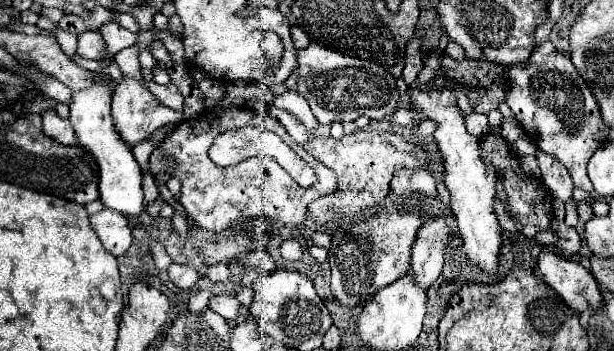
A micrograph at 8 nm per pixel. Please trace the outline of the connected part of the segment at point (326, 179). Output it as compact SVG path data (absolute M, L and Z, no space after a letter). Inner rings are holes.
M231 108L225 110L223 114L217 114L215 110L205 110L203 114L199 114L197 118L191 118L183 124L179 124L173 134L159 146L153 150L151 154L151 174L165 174L171 172L173 176L181 178L181 204L187 210L187 214L193 218L193 222L205 230L213 230L213 232L223 232L231 226L235 226L237 220L247 220L247 218L255 218L255 216L265 216L265 218L273 218L277 222L283 222L285 226L297 228L303 226L305 216L307 216L307 204L323 194L329 194L337 188L337 176L335 172L331 172L325 164L321 164L315 158L307 158L307 152L297 146L293 142L291 136L287 136L285 128L271 118L269 114L251 114L251 118L247 120L247 108ZM241 126L263 126L263 128L271 128L273 132L277 132L281 138L287 138L287 144L297 152L297 154L305 154L305 160L315 168L317 174L317 182L309 188L301 188L273 158L269 156L257 156L257 158L247 158L235 166L215 166L209 156L207 150L213 144L215 136L227 130L235 130ZM167 158L177 160L177 164L169 166Z

